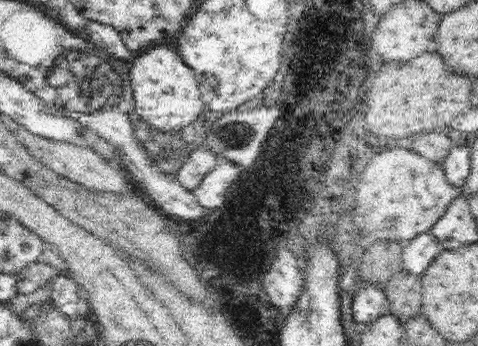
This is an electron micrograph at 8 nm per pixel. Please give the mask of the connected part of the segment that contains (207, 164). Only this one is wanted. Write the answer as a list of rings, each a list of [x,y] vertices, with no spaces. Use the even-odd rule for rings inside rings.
[[[199,146],[189,153],[175,176],[185,190],[193,192],[204,177],[215,169],[215,166],[216,156],[208,148]]]

